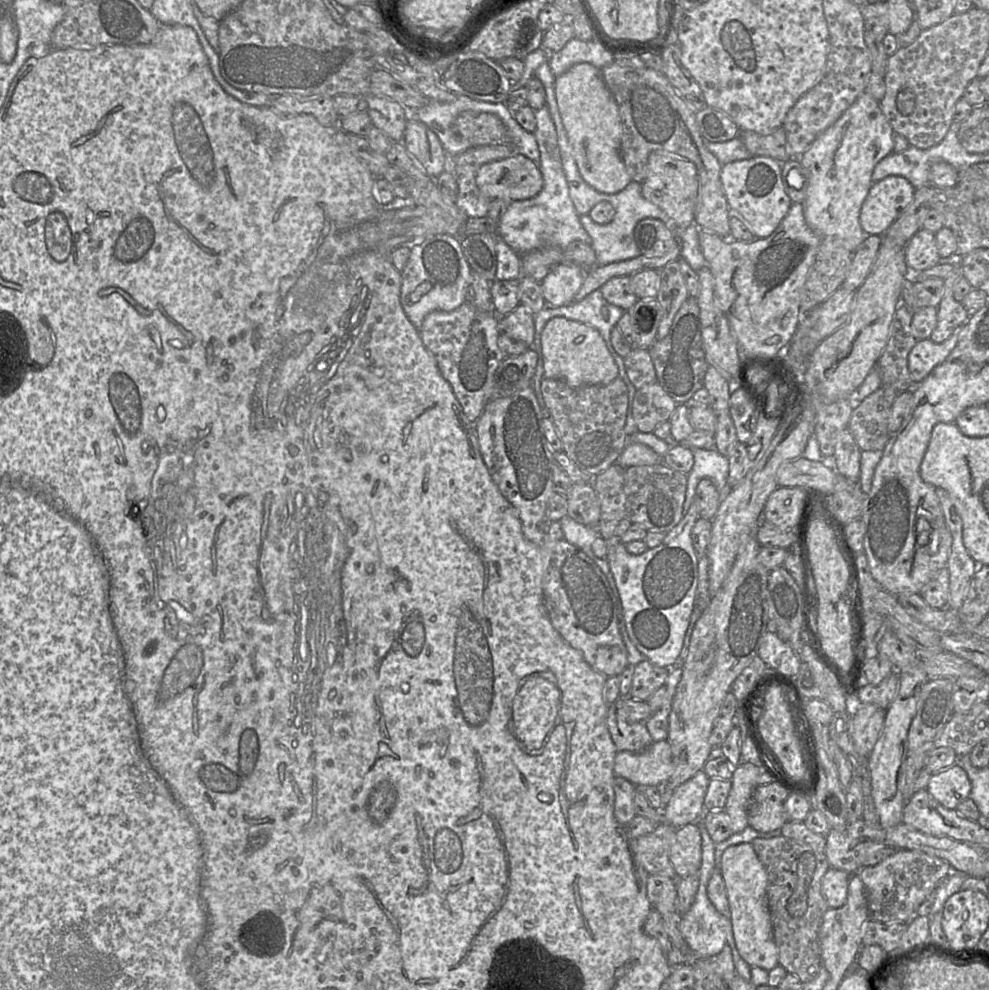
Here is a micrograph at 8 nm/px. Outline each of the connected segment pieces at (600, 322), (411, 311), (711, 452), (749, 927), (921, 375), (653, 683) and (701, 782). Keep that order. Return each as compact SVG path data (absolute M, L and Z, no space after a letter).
M600 289L594 290L578 302L562 307L546 307L534 315L535 340L532 348L539 352L540 334L545 324L553 318L562 317L581 322L597 329L609 343L614 327L626 310L609 304Z
M447 234L425 237L423 241L412 246L401 275L401 305L417 330L431 312L451 312L463 305L467 301L468 289L475 279L464 256L461 238Z
M692 449L694 454L694 464L687 473L687 491L684 502L684 510L689 504L693 504L696 499L695 491L698 482L701 479L708 479L723 500L728 496L731 490L727 486L727 477L729 472L728 457L720 454L713 449Z
M751 843L732 845L722 853L715 867L726 889L729 918L740 956L751 966L770 971L778 966L778 948L773 938L767 906L767 873Z
M957 329L945 341L935 343L930 338L918 340L908 355L908 369L912 384L920 384L942 363L955 348L960 329Z
M648 660L628 666L620 677L619 694L635 700L648 700L666 681L670 669Z
M702 770L673 790L670 800L662 809L662 822L670 826L699 821L706 812L704 798L710 778Z

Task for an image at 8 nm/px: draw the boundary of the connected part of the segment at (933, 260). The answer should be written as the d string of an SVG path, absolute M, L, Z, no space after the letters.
M919 230L904 247L905 263L908 270L919 273L940 264L935 233Z

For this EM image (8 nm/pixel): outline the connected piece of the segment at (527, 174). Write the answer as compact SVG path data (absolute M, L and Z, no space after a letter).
M519 154L483 165L475 181L486 198L511 203L538 195L544 183L538 164Z

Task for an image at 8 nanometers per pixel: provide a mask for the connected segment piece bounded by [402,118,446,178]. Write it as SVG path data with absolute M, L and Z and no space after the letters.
M409 118L402 142L431 178L437 178L443 172L445 150L436 133L424 123Z

